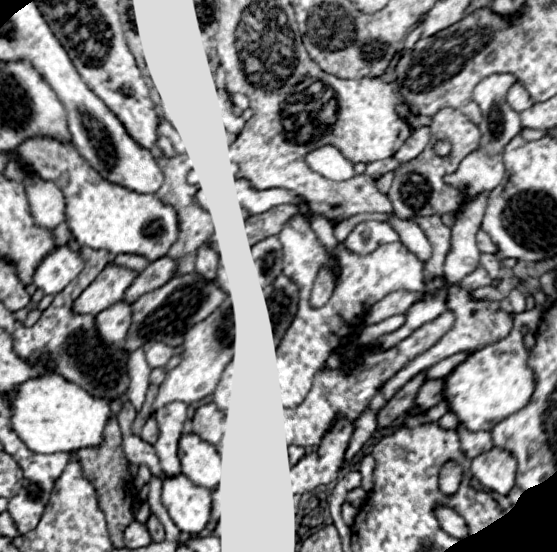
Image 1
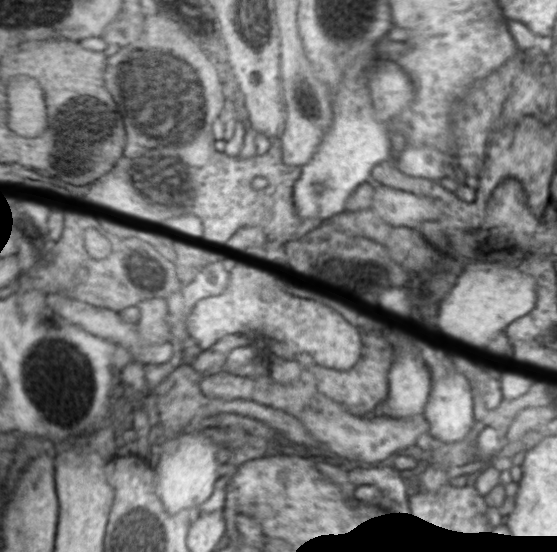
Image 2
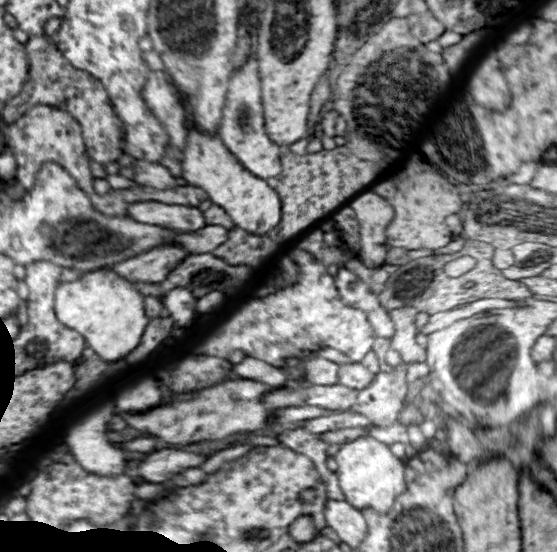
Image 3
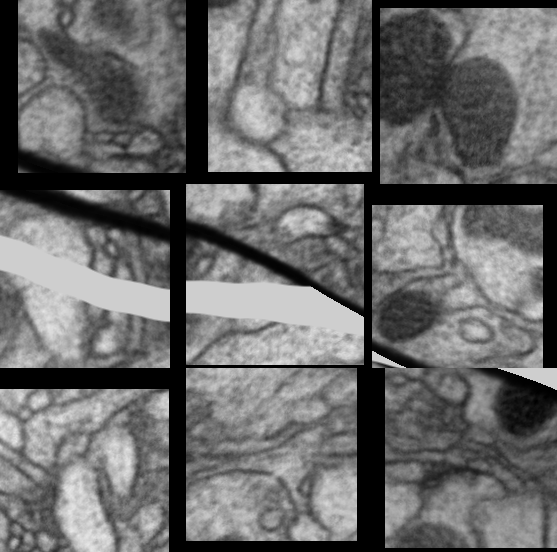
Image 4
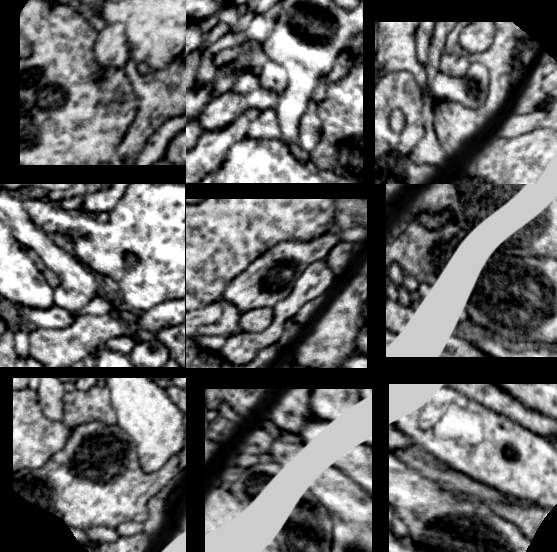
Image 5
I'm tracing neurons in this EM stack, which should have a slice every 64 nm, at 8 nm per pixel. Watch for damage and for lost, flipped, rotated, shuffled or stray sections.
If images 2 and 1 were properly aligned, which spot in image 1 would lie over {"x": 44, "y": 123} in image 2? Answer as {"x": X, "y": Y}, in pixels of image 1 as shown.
{"x": 359, "y": 5}

